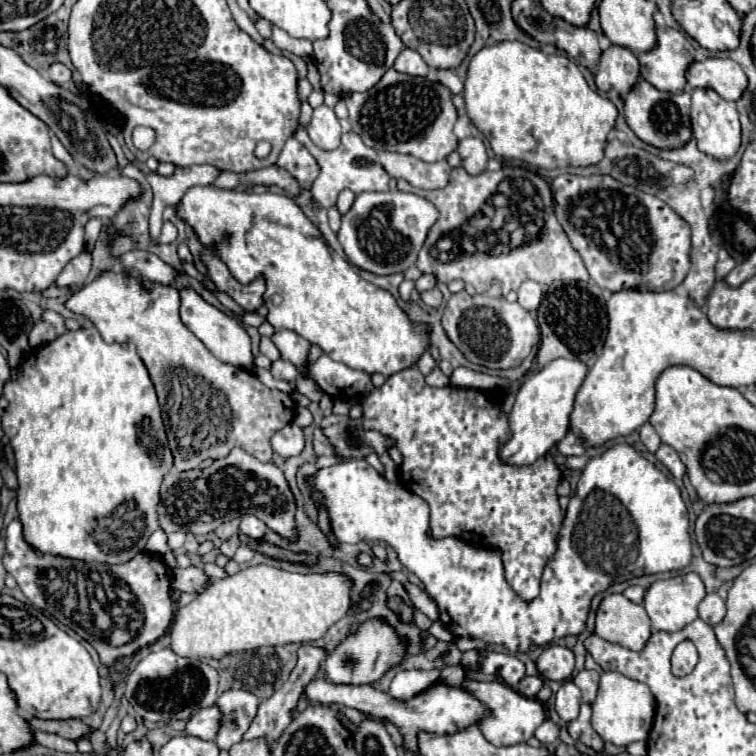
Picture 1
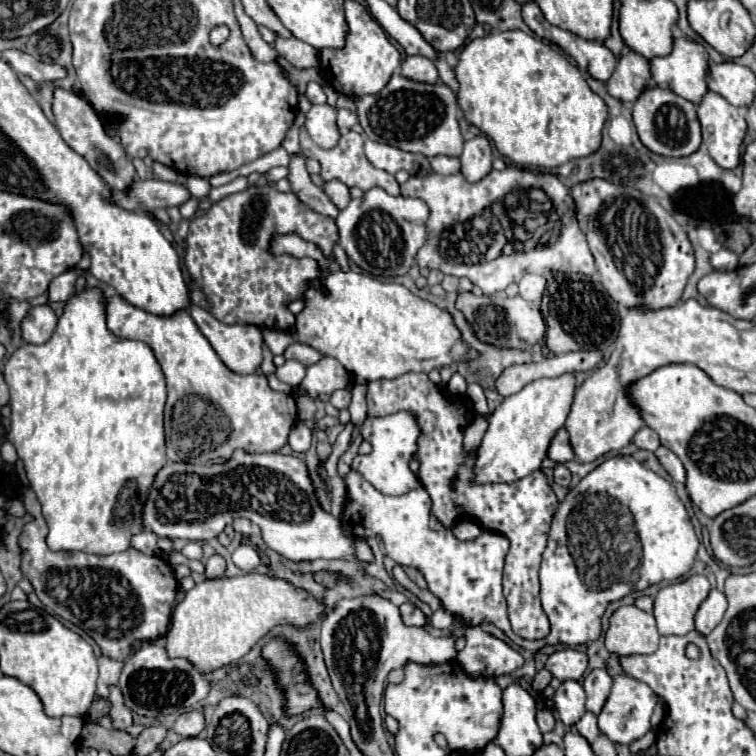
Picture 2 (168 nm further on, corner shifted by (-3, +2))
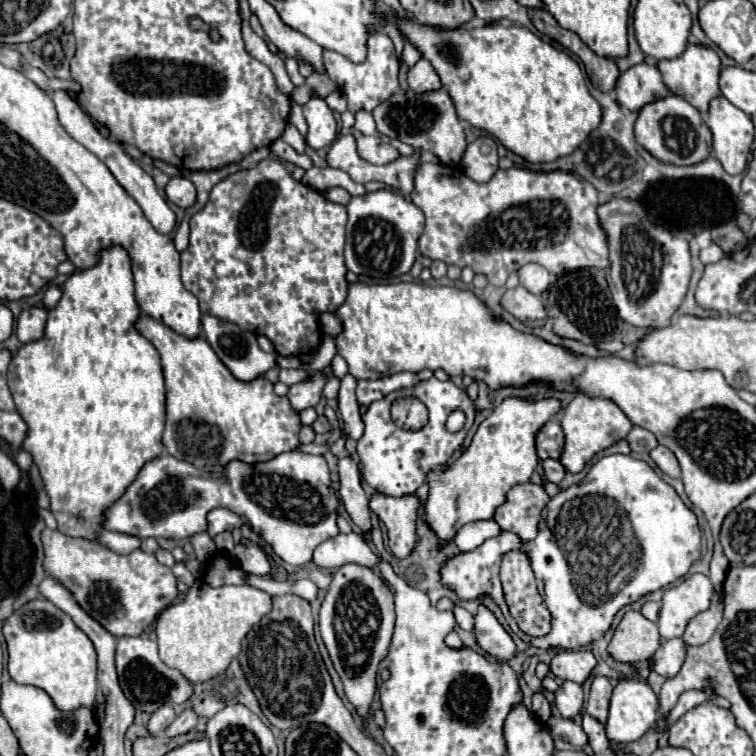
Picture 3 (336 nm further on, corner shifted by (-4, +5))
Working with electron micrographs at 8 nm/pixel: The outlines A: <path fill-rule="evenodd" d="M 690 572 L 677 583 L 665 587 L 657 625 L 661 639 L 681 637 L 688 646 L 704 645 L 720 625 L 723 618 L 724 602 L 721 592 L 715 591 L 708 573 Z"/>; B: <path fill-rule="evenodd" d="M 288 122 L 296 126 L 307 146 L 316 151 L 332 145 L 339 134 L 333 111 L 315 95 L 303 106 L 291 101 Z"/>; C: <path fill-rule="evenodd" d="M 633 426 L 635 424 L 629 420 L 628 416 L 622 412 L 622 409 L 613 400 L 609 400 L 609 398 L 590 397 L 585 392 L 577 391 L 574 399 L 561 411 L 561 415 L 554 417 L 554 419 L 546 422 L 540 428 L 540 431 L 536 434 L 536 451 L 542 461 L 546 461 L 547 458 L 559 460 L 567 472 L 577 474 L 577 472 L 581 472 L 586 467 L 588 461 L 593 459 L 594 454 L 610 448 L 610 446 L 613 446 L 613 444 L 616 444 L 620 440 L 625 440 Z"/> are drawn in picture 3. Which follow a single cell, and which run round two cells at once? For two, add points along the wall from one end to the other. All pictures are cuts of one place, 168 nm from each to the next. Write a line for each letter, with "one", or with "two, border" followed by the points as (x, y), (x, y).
A: two, border (714, 590), (709, 605), (685, 626), (683, 634), (680, 636)
B: two, border (301, 106), (302, 115), (307, 126), (305, 139)
C: two, border (558, 417), (564, 434), (564, 444), (559, 459)

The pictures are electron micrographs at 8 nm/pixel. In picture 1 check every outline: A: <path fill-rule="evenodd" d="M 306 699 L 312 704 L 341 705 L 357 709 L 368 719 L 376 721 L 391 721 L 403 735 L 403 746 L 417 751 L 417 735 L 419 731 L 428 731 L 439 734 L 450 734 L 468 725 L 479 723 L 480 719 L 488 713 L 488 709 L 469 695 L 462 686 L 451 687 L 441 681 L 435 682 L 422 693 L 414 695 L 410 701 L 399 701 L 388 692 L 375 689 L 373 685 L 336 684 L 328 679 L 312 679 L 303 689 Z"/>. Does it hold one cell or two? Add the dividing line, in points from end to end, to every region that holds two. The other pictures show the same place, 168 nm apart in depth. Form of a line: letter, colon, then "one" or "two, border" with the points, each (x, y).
A: one

